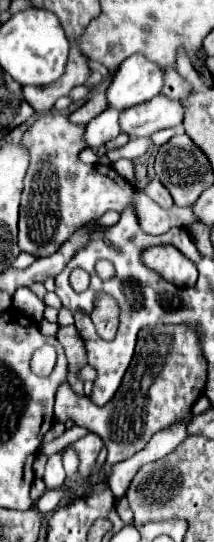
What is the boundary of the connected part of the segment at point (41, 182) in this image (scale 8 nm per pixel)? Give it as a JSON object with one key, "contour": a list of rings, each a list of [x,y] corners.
{"contour":[[[40,115],[34,125],[30,125],[22,137],[22,145],[28,149],[30,165],[24,179],[24,193],[20,203],[20,233],[18,245],[22,251],[36,257],[52,255],[60,245],[86,221],[102,217],[106,211],[122,213],[132,205],[140,221],[140,229],[150,235],[162,235],[172,227],[188,227],[198,219],[192,207],[172,207],[162,209],[142,191],[138,193],[124,177],[120,177],[112,167],[86,165],[80,161],[78,153],[86,149],[82,139],[84,127],[74,125],[64,115]]]}

